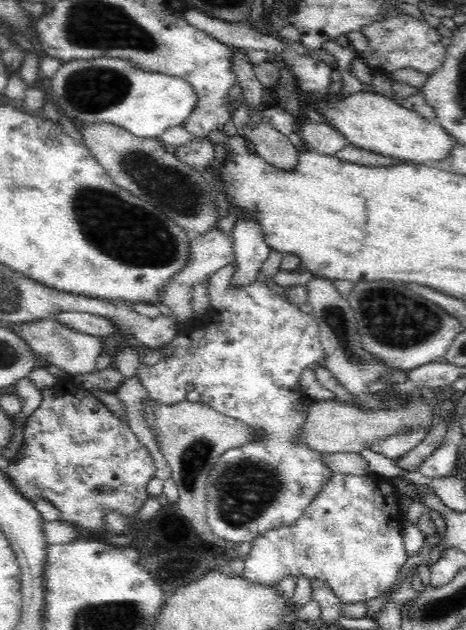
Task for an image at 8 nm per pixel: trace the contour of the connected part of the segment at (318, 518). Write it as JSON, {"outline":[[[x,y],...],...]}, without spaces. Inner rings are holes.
{"outline":[[[336,474],[306,507],[304,515],[284,527],[266,531],[251,541],[243,576],[254,583],[274,585],[287,575],[322,579],[343,603],[376,599],[393,588],[408,555],[402,541],[400,495],[385,477]]]}

